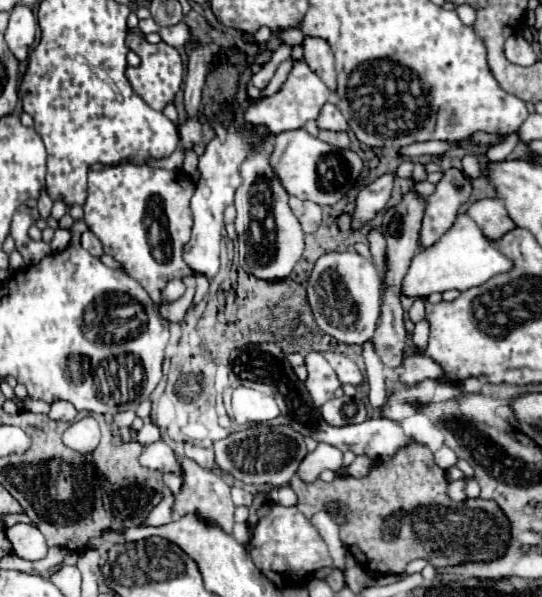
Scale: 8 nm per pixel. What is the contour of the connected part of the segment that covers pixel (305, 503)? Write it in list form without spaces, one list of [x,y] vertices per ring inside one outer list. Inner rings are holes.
[[[418,442],[410,444],[410,448],[402,448],[402,452],[398,452],[398,456],[394,456],[394,460],[390,460],[390,462],[386,462],[386,464],[382,464],[382,462],[380,462],[380,464],[374,464],[372,470],[370,470],[370,474],[364,476],[364,478],[338,476],[338,478],[334,478],[332,482],[316,480],[314,484],[304,484],[298,476],[294,476],[292,482],[290,482],[290,486],[292,486],[292,490],[294,490],[296,496],[298,496],[298,504],[296,504],[296,506],[298,506],[300,512],[320,512],[320,510],[322,510],[322,504],[334,502],[334,500],[346,504],[346,508],[348,508],[348,522],[346,522],[344,526],[340,526],[340,540],[342,540],[344,546],[356,556],[356,560],[358,560],[366,570],[370,570],[370,572],[374,572],[374,574],[400,574],[400,572],[404,572],[406,564],[408,564],[410,560],[416,560],[416,558],[424,558],[424,560],[432,562],[434,568],[444,568],[444,566],[450,564],[454,558],[456,558],[456,566],[458,566],[458,564],[464,564],[464,562],[490,562],[490,560],[502,558],[502,556],[506,554],[506,550],[508,550],[508,544],[510,544],[510,520],[506,518],[506,514],[504,514],[504,518],[502,518],[500,506],[498,506],[494,500],[482,500],[482,498],[470,498],[470,500],[464,500],[464,502],[454,502],[454,500],[450,500],[450,496],[446,494],[446,490],[448,490],[446,472],[436,466],[434,456],[432,456],[432,452],[428,450],[428,446],[418,444]],[[390,516],[392,516],[392,538],[386,538],[386,548],[384,548],[384,524],[390,520]]]

